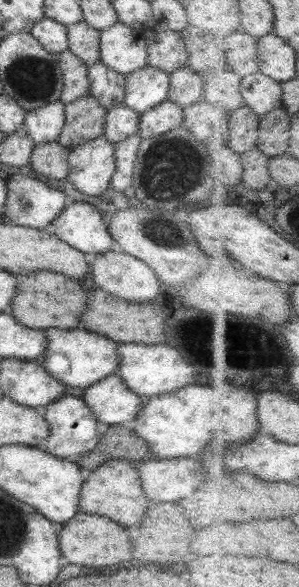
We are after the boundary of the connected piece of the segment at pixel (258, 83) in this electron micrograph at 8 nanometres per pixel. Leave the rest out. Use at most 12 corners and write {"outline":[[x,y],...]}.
{"outline":[[262,72],[243,78],[246,105],[261,117],[283,107],[282,82]]}

